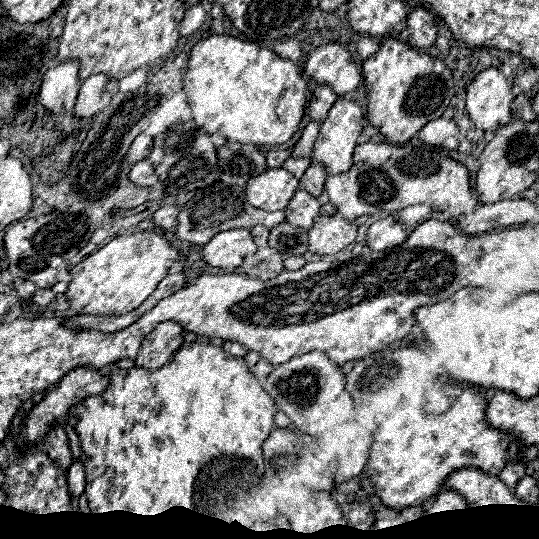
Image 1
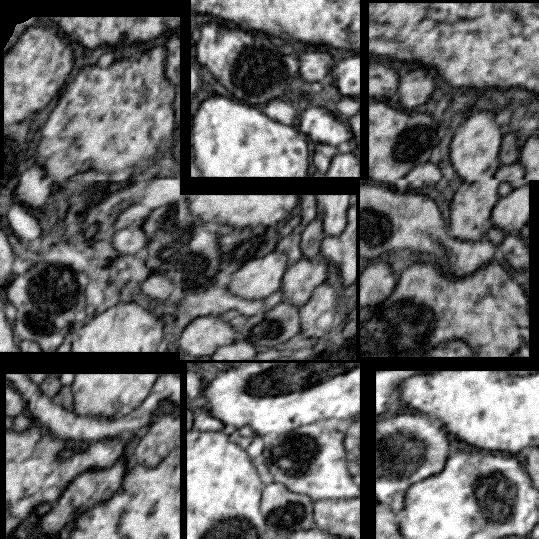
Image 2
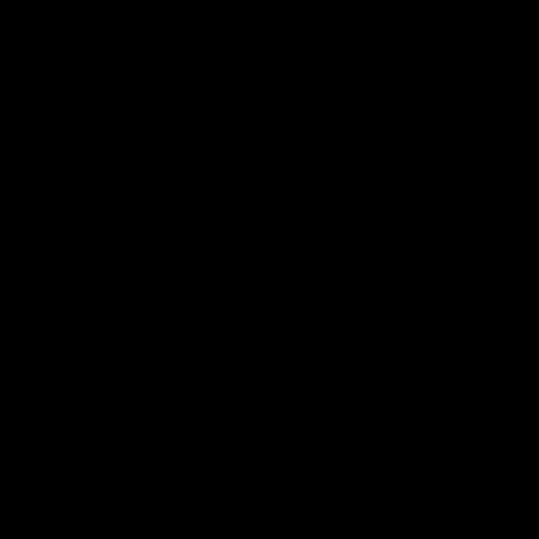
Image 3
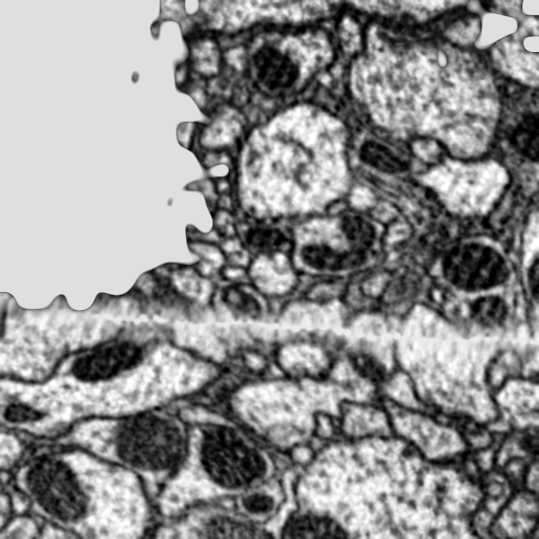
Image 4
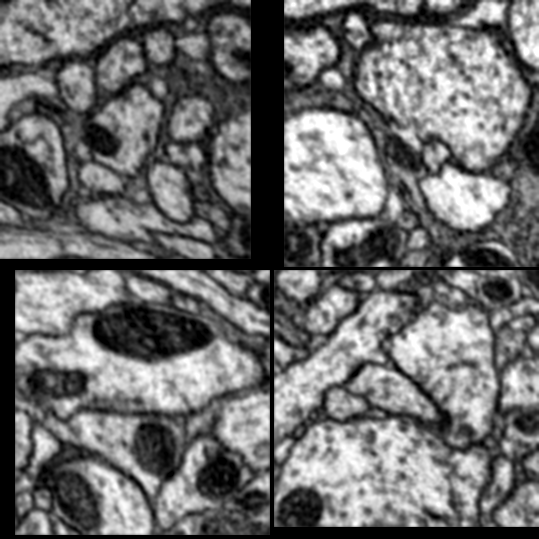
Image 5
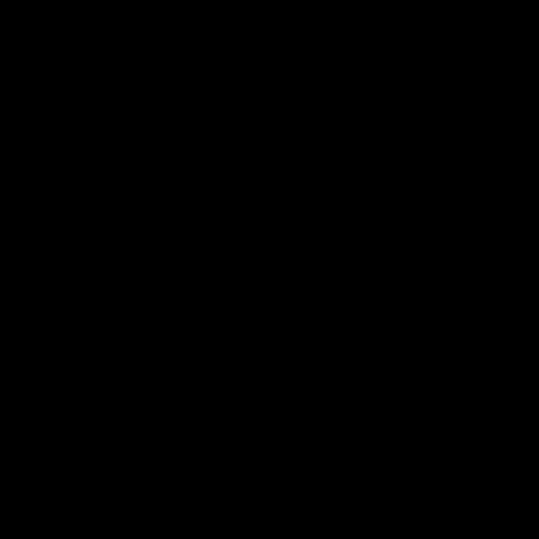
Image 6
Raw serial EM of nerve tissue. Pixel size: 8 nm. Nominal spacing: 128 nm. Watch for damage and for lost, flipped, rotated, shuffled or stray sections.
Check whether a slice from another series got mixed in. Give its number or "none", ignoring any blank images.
none

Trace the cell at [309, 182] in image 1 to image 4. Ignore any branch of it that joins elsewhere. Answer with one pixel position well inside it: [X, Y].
[225, 222]

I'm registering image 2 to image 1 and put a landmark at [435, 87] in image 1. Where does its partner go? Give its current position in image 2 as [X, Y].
[421, 139]

